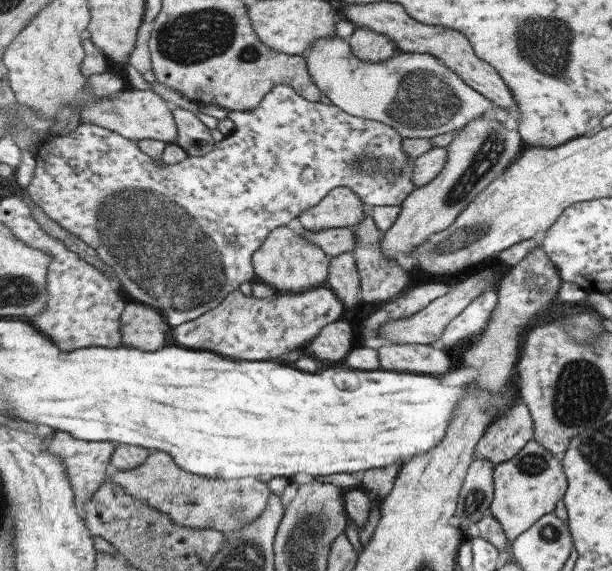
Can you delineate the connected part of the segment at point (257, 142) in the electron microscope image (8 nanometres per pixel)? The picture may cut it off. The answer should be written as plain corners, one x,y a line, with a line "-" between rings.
279,84
267,92
255,109
247,111
228,110
226,117
234,123
234,129
222,140
214,142
214,147
205,155
199,157
187,156
183,161
173,165
155,165
156,159
150,159
136,146
135,141
129,141
122,135
109,131
92,123
79,123
63,137
47,137
36,148
35,167
31,181
25,186
27,194
34,204
37,204
53,221
63,226
69,233
76,235
85,245
95,250
117,276
122,289
138,303
155,307
154,311
163,317
165,324
175,328
189,322
207,311
219,306
228,294
236,291
239,285
254,281
254,271
251,256
259,249
267,234
278,227
287,225
306,209
313,207
334,187
348,187
356,193
366,208
370,206
399,206
408,193
415,189
411,183
411,159
404,154
400,141
403,139
392,127
370,119
355,117
341,111
336,105
325,105
317,101
307,101
297,95
287,84

